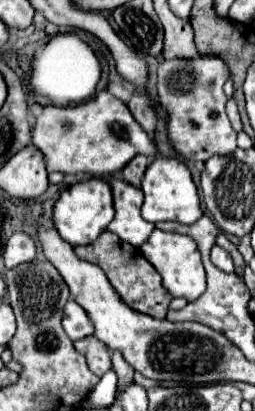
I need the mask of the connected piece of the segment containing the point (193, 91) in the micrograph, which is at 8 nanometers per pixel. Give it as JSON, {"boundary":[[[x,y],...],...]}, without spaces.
{"boundary":[[[204,55],[200,59],[164,61],[158,67],[158,85],[156,87],[158,87],[160,103],[170,113],[170,121],[166,123],[170,141],[176,147],[176,151],[180,151],[186,159],[192,159],[192,161],[208,161],[212,155],[228,155],[228,153],[234,153],[238,147],[236,145],[236,131],[232,129],[228,115],[224,111],[224,105],[228,101],[228,97],[222,91],[222,85],[226,81],[226,73],[220,65],[224,65],[224,61],[220,57]]]}

